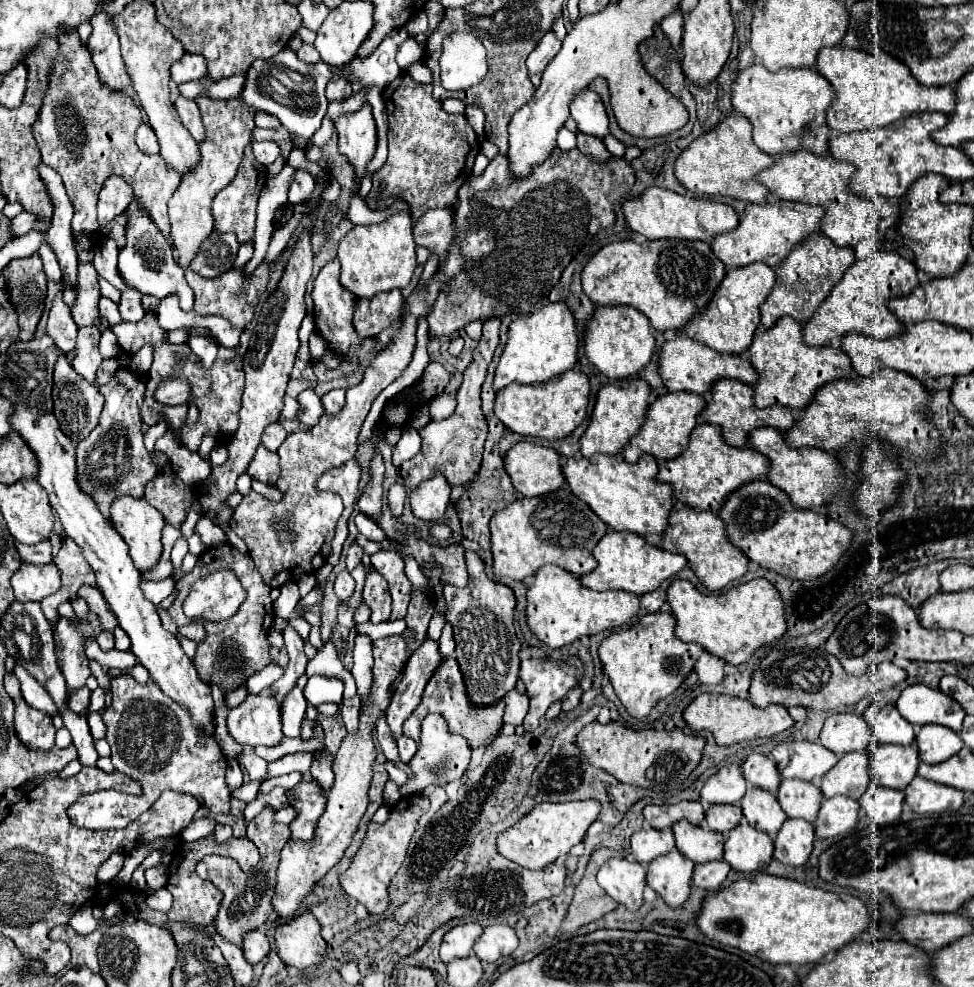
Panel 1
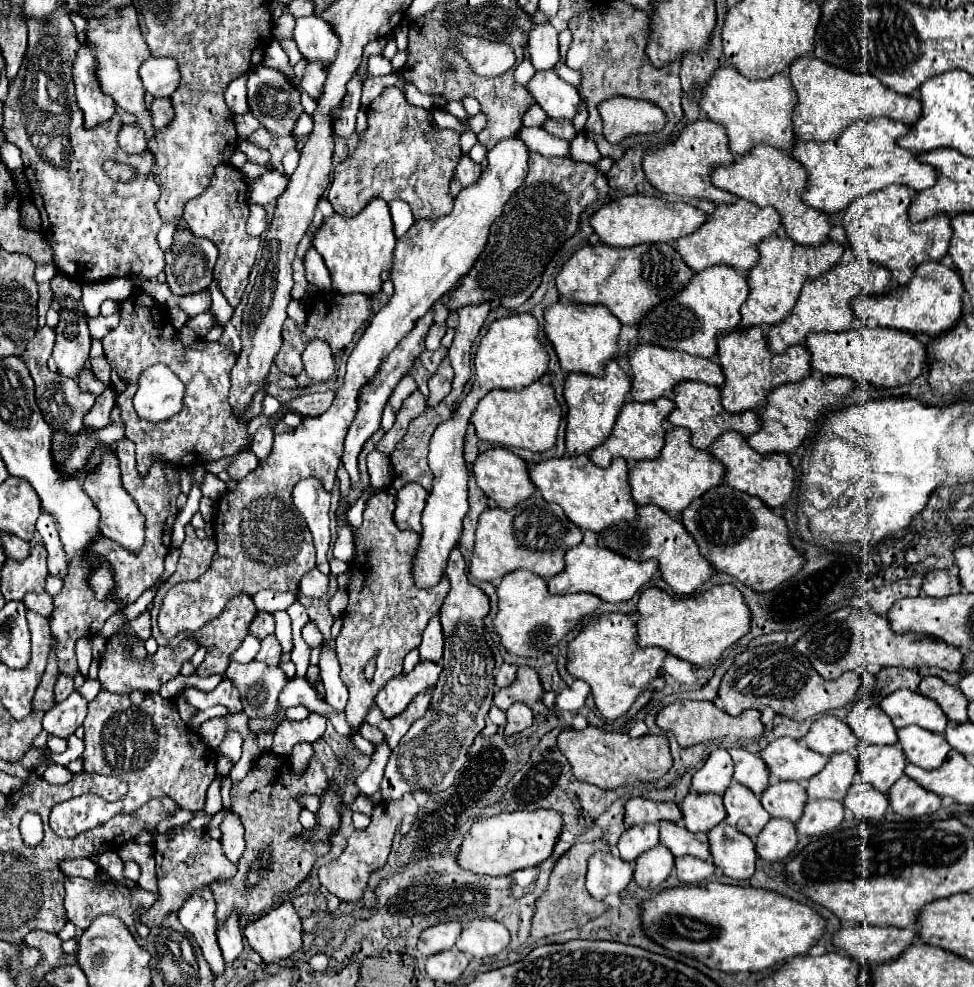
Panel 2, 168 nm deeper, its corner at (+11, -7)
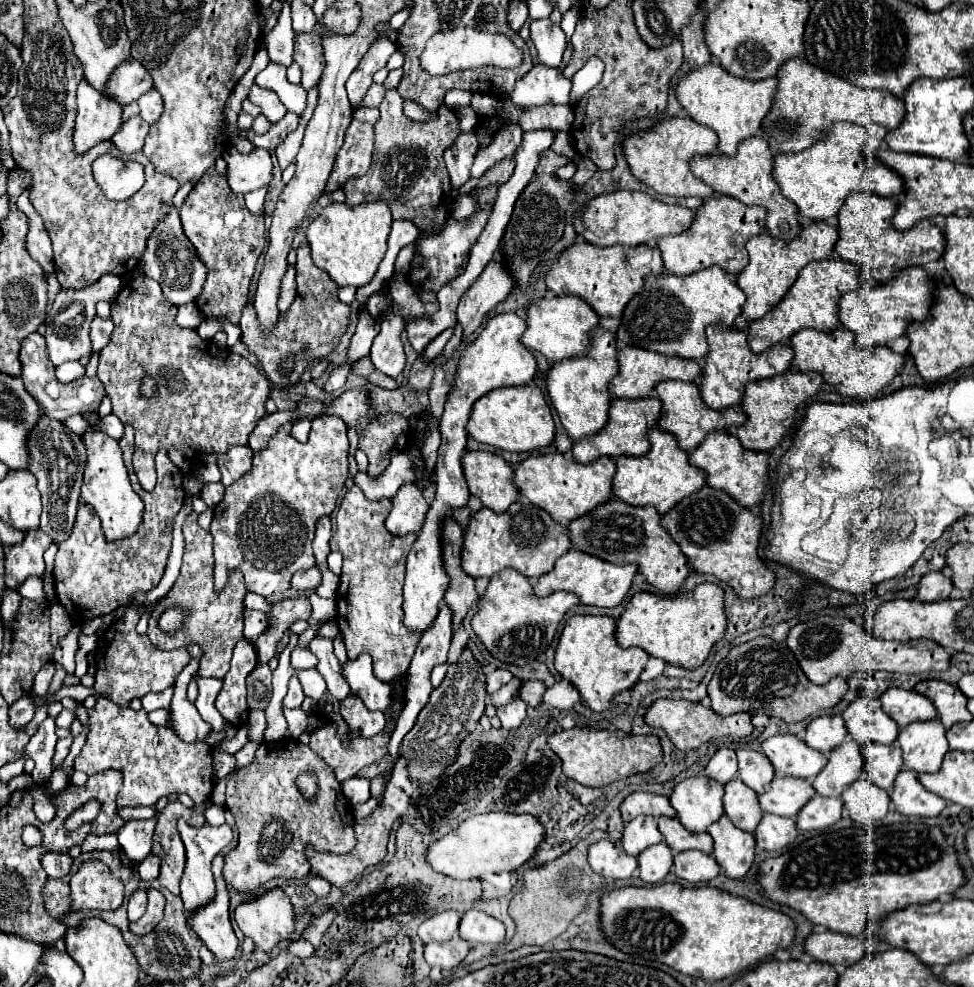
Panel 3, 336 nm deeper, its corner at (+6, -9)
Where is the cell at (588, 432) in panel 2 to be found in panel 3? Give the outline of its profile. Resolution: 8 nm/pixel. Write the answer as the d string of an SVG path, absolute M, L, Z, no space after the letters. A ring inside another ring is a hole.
M597 327L593 331L593 345L585 357L573 357L565 359L563 363L555 363L547 375L547 389L549 397L557 409L557 415L569 433L573 441L579 441L583 437L591 437L601 431L601 427L607 425L609 407L611 407L611 393L609 383L619 373L619 361L617 361L617 347L615 347L615 335L609 333L603 327Z

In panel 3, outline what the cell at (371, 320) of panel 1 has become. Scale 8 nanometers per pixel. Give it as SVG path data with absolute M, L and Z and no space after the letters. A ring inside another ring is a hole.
M301 245L297 249L295 269L297 269L297 297L295 297L291 309L281 315L281 319L277 323L277 331L273 331L273 335L267 335L267 337L261 335L261 327L257 323L257 315L255 315L251 305L245 307L243 317L239 321L241 331L243 331L243 341L259 357L267 377L275 383L275 387L291 387L291 385L299 383L301 375L307 369L307 361L305 361L305 355L303 355L305 345L311 347L311 353L315 357L321 357L321 355L327 357L339 345L341 335L349 327L351 305L345 305L337 299L337 285L329 279L329 275L325 271L321 271L313 263L311 249L307 245ZM289 355L295 357L295 365L287 375L283 375L281 365Z

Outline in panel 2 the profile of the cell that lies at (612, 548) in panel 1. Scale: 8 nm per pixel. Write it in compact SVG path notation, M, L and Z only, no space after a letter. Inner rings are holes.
M580 543L574 549L568 549L568 553L564 555L564 573L558 573L556 577L548 579L548 591L552 595L584 591L584 593L592 593L592 595L600 597L602 601L620 603L620 601L632 599L634 593L644 583L648 583L656 571L658 571L656 559L632 561L606 547L600 547L600 545L588 547L588 545Z

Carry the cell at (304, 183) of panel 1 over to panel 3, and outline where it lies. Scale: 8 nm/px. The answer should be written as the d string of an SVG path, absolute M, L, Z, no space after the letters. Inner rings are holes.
M231 147L223 159L229 165L227 181L233 193L249 193L261 187L269 187L273 181L273 159L267 149L255 149L251 155L241 155ZM253 155L261 155L253 161Z

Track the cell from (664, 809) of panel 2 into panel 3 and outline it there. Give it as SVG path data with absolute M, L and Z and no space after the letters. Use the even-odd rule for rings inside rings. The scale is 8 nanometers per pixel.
M631 793L621 803L621 815L623 821L629 823L631 819L639 815L651 815L651 817L677 817L677 811L673 809L669 797L653 795L653 793Z

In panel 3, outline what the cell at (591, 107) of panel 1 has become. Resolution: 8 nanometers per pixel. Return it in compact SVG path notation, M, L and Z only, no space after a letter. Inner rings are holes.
M535 65L523 79L517 81L511 101L521 107L535 105L567 105L569 103L571 81L563 75L561 69L549 69Z

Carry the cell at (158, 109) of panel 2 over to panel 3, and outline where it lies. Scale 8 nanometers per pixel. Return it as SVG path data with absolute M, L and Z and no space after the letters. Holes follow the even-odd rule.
M155 89L149 91L149 95L143 95L139 99L139 109L141 109L141 117L147 121L147 123L157 123L161 113L163 113L163 99L161 99L161 93L157 93Z

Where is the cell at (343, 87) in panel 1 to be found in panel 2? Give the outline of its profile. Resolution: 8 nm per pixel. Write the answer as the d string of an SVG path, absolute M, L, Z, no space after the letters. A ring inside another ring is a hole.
M308 61L308 65L306 65L304 77L302 77L302 89L312 99L318 99L320 93L322 93L322 85L324 85L324 79L326 79L324 69L326 69L326 65L320 65L320 61Z

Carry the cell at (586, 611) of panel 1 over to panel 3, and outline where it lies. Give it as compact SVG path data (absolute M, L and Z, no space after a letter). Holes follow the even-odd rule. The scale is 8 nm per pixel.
M505 569L491 577L471 625L491 655L505 663L523 667L531 661L531 655L535 659L543 657L557 635L563 615L579 603L581 601L577 599L577 595L565 591L557 591L549 597L537 597L531 581L525 575L513 569Z

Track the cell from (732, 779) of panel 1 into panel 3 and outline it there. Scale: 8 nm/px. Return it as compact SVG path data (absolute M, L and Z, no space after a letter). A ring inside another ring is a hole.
M721 747L711 757L707 767L703 769L703 777L713 779L713 781L717 781L721 785L729 783L735 775L737 775L737 757L735 757L735 751L727 749L727 747Z

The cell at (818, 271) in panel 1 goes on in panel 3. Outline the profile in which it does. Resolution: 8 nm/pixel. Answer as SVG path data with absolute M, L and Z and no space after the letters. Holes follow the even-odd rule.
M809 223L803 233L793 239L793 241L783 241L783 239L775 239L767 233L755 235L749 243L747 243L747 251L749 251L749 265L739 273L737 277L737 285L745 291L747 295L747 303L743 307L743 319L745 321L757 321L761 317L765 317L789 291L789 287L795 283L795 279L799 277L799 271L811 263L811 261L823 261L827 257L833 255L835 251L835 243L839 239L839 233L835 227L827 225L827 223Z

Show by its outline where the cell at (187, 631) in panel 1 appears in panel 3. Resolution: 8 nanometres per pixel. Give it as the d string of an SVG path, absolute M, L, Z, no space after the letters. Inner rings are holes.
M129 609L123 619L113 621L107 631L97 641L95 661L97 661L97 673L95 673L95 691L105 695L109 701L113 701L119 707L129 707L131 699L143 697L145 693L159 693L171 687L177 679L177 675L185 669L185 665L191 661L191 655L187 649L173 649L173 651L159 651L147 635L137 633L137 623L141 615L135 609Z

